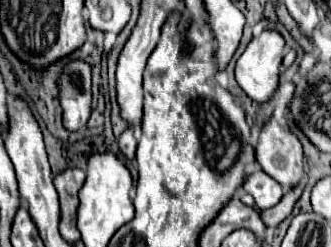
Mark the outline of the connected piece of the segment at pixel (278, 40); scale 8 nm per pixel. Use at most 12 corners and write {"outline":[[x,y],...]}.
{"outline":[[252,38],[236,62],[238,86],[258,104],[278,86],[284,38]]}

